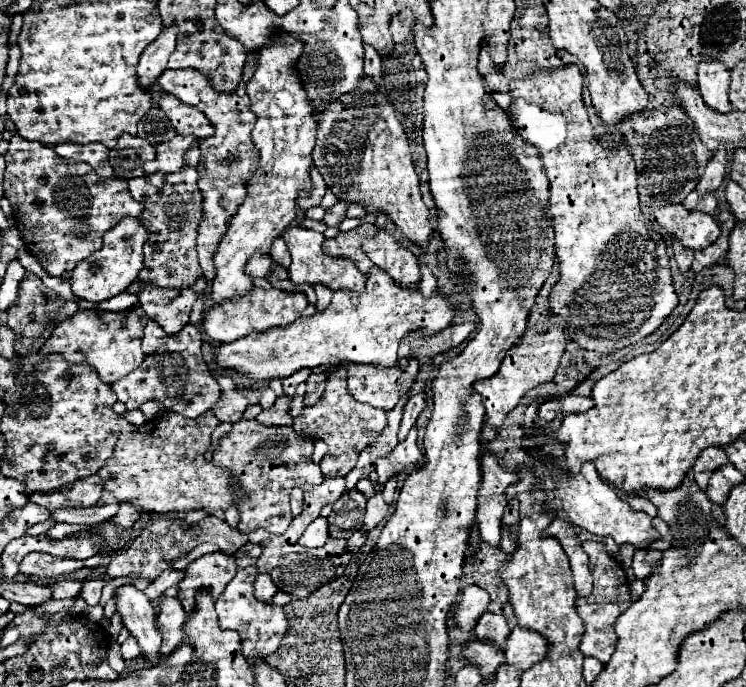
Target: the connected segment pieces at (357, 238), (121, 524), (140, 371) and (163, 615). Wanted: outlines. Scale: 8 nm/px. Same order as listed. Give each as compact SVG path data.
M364 223L364 225L358 225L356 229L352 231L346 231L346 233L340 233L332 239L326 239L324 241L324 251L334 255L334 257L348 257L356 263L356 267L366 275L370 271L370 267L374 265L366 253L362 253L362 239L368 237L368 235L374 235L376 231L376 225L374 223Z
M124 501L124 503L120 503L120 513L116 513L112 519L108 519L108 521L104 521L104 523L118 525L118 529L126 531L126 529L134 527L134 523L136 523L136 519L138 519L138 517L140 517L138 509L136 509L134 505L130 505L128 501Z
M188 323L178 331L178 335L170 335L166 339L166 353L156 353L144 359L144 363L111 385L118 401L126 405L126 409L138 409L146 401L158 401L166 409L176 411L186 417L200 417L208 409L216 405L220 399L220 385L210 375L206 361L200 353L202 333Z
M168 597L166 601L162 601L160 613L158 613L158 619L156 619L156 625L162 633L162 647L160 647L162 657L172 653L180 645L180 641L184 637L182 625L184 625L186 617L188 615L182 609L182 603L176 601L176 597Z

